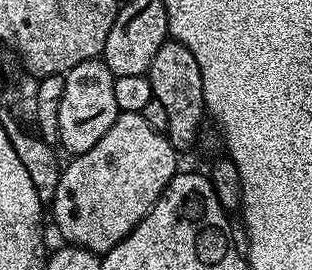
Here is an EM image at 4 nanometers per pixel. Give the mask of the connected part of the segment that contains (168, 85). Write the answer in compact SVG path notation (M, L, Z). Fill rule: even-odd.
M167 39L157 50L157 58L153 58L151 69L145 73L151 80L153 99L165 106L165 114L169 118L166 137L176 150L187 148L199 136L199 127L205 120L203 107L203 87L201 86L201 70L197 66L197 58L189 54L179 40Z

